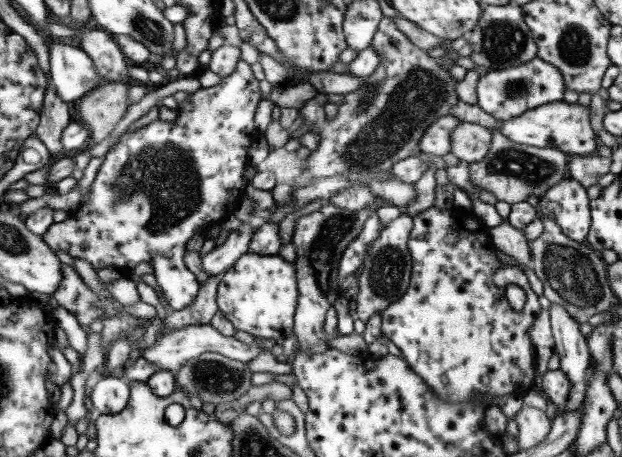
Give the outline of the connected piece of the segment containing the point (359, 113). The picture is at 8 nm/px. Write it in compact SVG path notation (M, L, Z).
M380 19L370 47L380 55L376 71L370 73L356 91L344 95L344 99L336 105L336 115L332 119L326 117L318 95L304 101L298 109L304 125L310 125L310 131L320 137L318 147L310 151L306 163L302 165L302 173L294 179L298 189L306 187L312 177L352 177L352 173L390 171L394 163L414 157L424 131L438 117L450 115L452 107L458 103L454 93L456 81L450 77L448 69L438 65L426 51L414 47L414 43L396 29L392 19Z

